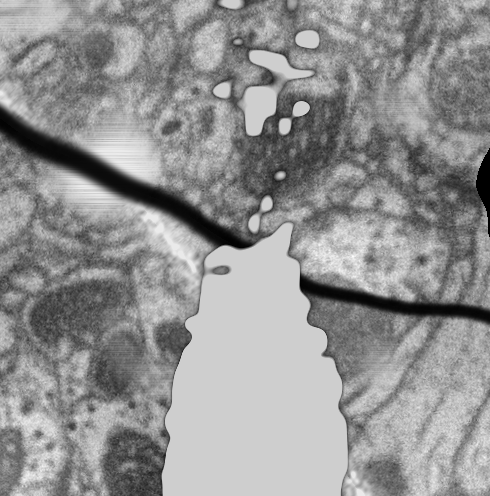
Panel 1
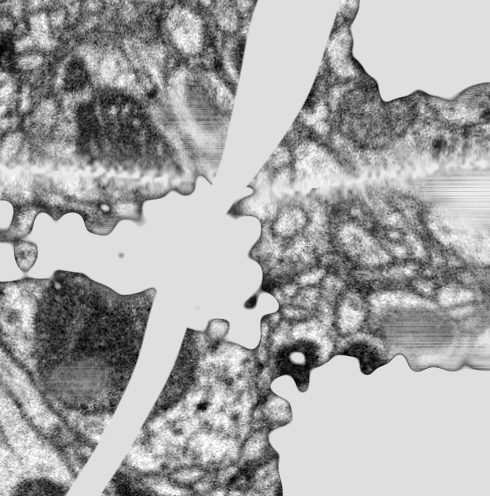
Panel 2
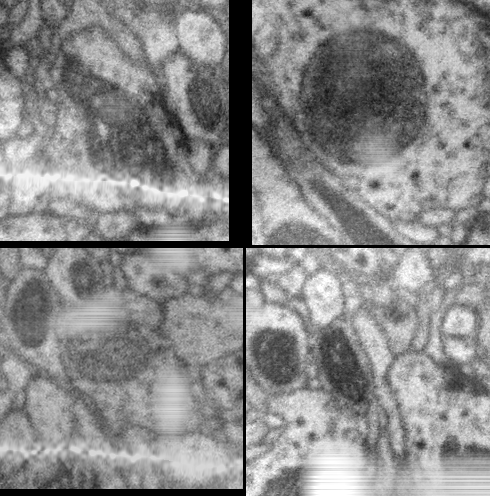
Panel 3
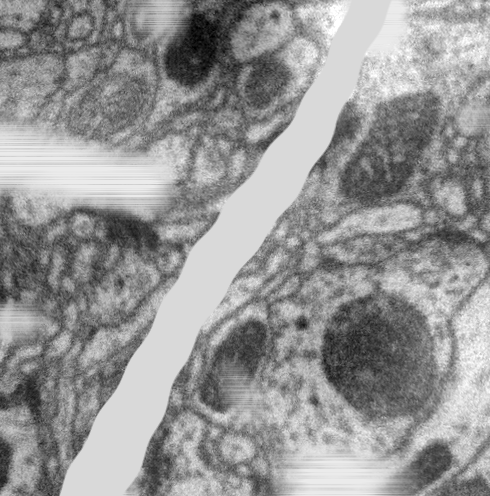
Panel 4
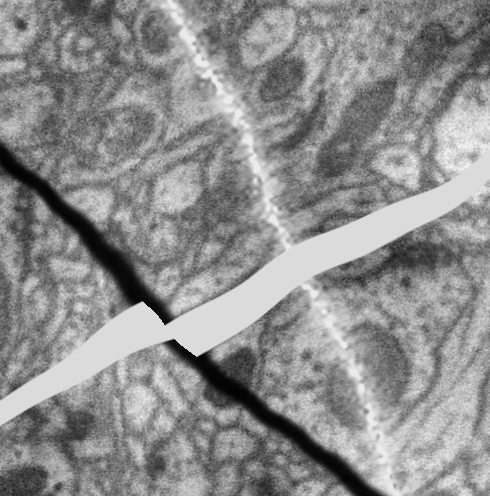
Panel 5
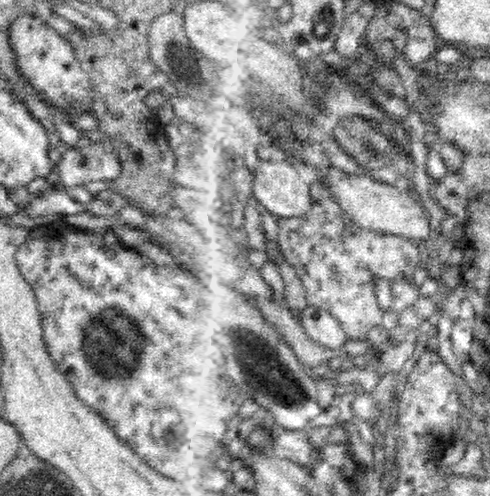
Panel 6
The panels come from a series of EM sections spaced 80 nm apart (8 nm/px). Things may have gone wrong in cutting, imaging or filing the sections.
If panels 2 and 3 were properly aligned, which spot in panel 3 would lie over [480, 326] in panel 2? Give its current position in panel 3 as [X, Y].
[444, 308]

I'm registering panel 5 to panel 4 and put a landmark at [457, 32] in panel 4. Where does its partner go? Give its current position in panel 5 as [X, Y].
[422, 7]

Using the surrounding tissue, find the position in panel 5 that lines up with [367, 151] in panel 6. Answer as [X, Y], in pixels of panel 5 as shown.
[102, 154]

